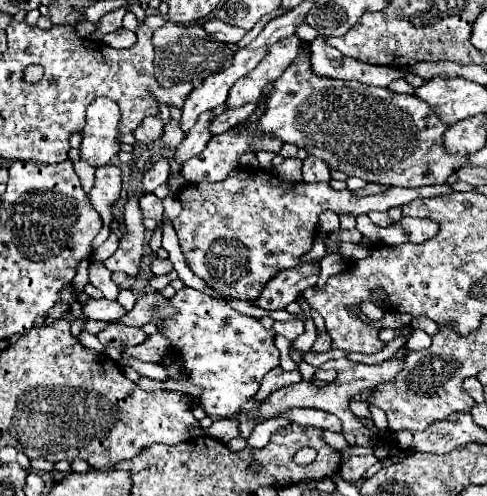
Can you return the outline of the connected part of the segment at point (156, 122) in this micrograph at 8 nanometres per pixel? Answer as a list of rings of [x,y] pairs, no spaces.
[[[160,116],[144,118],[142,124],[134,130],[134,138],[140,144],[150,144],[150,142],[154,142],[162,136],[162,128],[164,128],[164,122],[162,122]]]

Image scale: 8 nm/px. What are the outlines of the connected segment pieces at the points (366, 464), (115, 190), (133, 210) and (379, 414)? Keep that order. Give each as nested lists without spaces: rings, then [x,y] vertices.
[[[368,454],[368,456],[352,456],[350,460],[346,460],[340,468],[340,474],[344,480],[360,480],[364,476],[364,472],[374,466],[378,462],[376,454]]]
[[[106,164],[96,168],[96,184],[90,190],[90,202],[106,224],[114,220],[114,216],[106,212],[108,212],[108,204],[120,198],[120,188],[122,188],[122,172],[118,166]]]
[[[130,196],[124,206],[128,236],[120,238],[118,250],[104,260],[108,268],[120,268],[128,276],[140,276],[140,260],[144,254],[144,226],[142,226],[142,212],[138,206],[138,198]]]
[[[369,405],[369,410],[371,413],[371,418],[374,421],[376,427],[379,430],[386,430],[388,421],[384,411],[373,405]]]

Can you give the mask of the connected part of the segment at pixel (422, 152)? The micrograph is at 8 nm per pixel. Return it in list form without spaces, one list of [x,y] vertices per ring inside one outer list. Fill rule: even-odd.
[[[306,42],[300,44],[294,62],[274,80],[262,116],[256,122],[212,136],[206,150],[182,166],[184,178],[188,182],[220,182],[228,178],[238,168],[240,156],[254,152],[252,140],[264,136],[306,148],[308,154],[324,160],[332,170],[388,186],[444,184],[452,172],[468,166],[466,156],[444,154],[442,134],[446,126],[432,114],[426,102],[414,94],[392,94],[388,88],[318,76],[312,70],[310,56],[312,52]]]

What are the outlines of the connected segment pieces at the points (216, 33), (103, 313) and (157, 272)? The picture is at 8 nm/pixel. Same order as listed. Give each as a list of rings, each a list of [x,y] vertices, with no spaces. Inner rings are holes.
[[[208,18],[202,28],[206,30],[206,34],[210,34],[212,38],[220,40],[220,42],[226,42],[226,44],[236,44],[238,40],[242,40],[242,36],[246,34],[244,30],[232,26],[232,24],[226,24],[226,22],[220,22],[218,18]]]
[[[88,300],[82,304],[82,312],[86,318],[94,318],[94,320],[106,320],[106,322],[114,322],[118,318],[122,318],[126,312],[124,308],[116,302],[116,300]]]
[[[154,258],[152,264],[150,264],[150,268],[152,268],[154,276],[164,276],[164,274],[172,272],[172,262],[168,258],[164,258],[164,260],[162,258]]]

